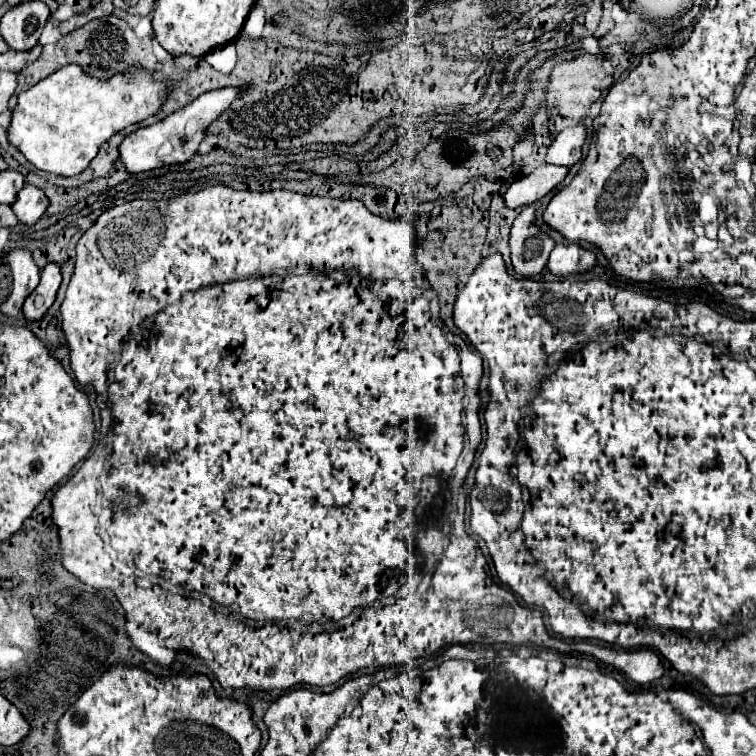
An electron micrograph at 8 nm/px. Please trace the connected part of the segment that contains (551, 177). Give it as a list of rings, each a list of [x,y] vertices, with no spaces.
[[[551,164],[539,166],[529,176],[523,176],[509,186],[509,190],[503,196],[505,206],[519,208],[533,204],[541,200],[545,194],[549,194],[553,188],[557,188],[565,176],[567,176],[567,168],[551,166]]]

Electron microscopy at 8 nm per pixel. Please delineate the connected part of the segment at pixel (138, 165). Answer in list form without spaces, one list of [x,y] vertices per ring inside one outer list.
[[[223,88],[223,90],[211,90],[195,98],[191,104],[185,108],[173,112],[171,116],[159,120],[153,126],[139,128],[137,132],[129,134],[121,144],[119,144],[119,162],[125,166],[127,172],[137,174],[137,172],[149,172],[155,168],[171,166],[171,164],[185,164],[193,154],[197,154],[197,146],[203,140],[203,134],[207,126],[219,118],[219,114],[229,108],[229,104],[235,100],[235,88]]]

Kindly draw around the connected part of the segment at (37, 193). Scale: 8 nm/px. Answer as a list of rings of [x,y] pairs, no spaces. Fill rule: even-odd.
[[[25,184],[23,190],[17,194],[17,202],[13,204],[13,212],[21,224],[33,226],[45,214],[47,206],[49,206],[47,196],[39,188]]]

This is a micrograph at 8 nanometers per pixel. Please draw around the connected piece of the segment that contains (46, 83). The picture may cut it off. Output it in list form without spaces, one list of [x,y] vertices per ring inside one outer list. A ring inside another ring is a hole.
[[[69,64],[17,96],[7,140],[35,168],[59,176],[77,176],[91,164],[99,146],[113,134],[157,114],[165,102],[165,90],[167,82],[153,80],[153,76],[141,68],[117,74],[111,80],[99,80],[79,66]]]

